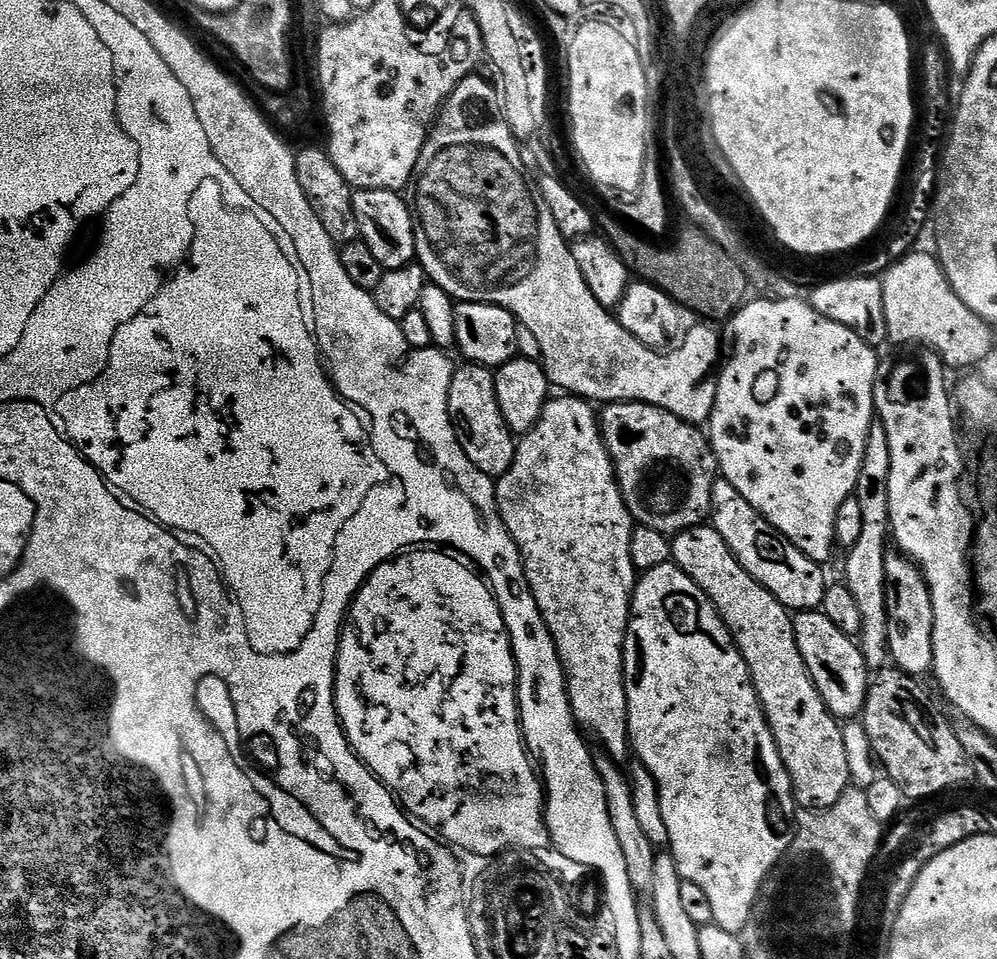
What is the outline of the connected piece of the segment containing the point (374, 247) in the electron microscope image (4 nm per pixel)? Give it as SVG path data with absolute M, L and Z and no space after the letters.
M362 188L353 191L354 218L358 222L359 239L364 242L384 270L406 267L416 260L417 225L409 201L391 188Z

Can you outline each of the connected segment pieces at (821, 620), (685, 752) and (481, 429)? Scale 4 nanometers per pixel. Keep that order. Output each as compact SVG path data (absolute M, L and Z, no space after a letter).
M821 610L795 613L792 625L798 650L822 702L841 721L848 722L859 717L864 711L870 683L870 669L859 643L833 624Z
M675 563L654 566L654 570L645 572L639 577L636 590L632 594L632 614L628 617L628 633L624 639L624 685L628 703L630 748L635 755L636 752L640 755L637 756L639 763L643 764L656 779L656 788L660 791L662 818L666 822L668 831L667 847L672 848L670 858L676 864L681 881L694 882L694 886L699 886L702 894L706 894L706 899L710 902L713 925L720 927L722 931L743 933L746 922L758 907L756 899L760 896L760 887L763 886L764 879L766 884L770 873L781 863L782 857L788 851L789 820L794 812L792 779L782 762L776 740L764 716L764 707L760 705L760 699L756 696L752 675L748 673L742 654L736 649L736 641L728 633L728 628L717 614L716 607L710 602L707 594L683 570L676 567Z
M471 362L461 365L461 368L459 365L453 371L448 391L448 413L456 431L455 436L466 458L479 472L493 478L505 476L516 457L517 441L499 409L493 369Z

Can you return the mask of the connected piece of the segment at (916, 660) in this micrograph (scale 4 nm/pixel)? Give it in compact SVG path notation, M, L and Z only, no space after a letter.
M889 550L886 562L886 614L891 663L908 676L924 678L934 662L934 602L920 567L899 550Z

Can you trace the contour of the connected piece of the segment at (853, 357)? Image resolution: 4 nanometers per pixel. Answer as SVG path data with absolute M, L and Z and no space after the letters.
M765 299L756 300L753 304L745 303L731 317L730 325L732 324L732 332L736 335L736 341L732 344L732 353L729 356L727 353L718 372L716 397L712 414L706 421L706 435L712 445L712 453L716 455L719 475L726 482L730 482L730 486L734 486L734 490L738 490L738 494L742 494L742 498L746 498L746 502L750 502L750 506L758 510L758 514L765 516L776 531L783 534L790 542L794 542L794 546L798 546L802 554L806 554L817 564L824 566L832 556L832 548L837 547L834 518L838 518L838 506L842 506L847 496L855 493L858 474L862 470L862 458L866 454L870 426L878 412L878 388L876 392L876 386L878 386L877 372L881 361L878 355L876 356L877 349L873 345L865 342L858 334L854 334L854 330L842 326L842 322L834 322L818 314L818 310L814 310L814 306L807 299Z

